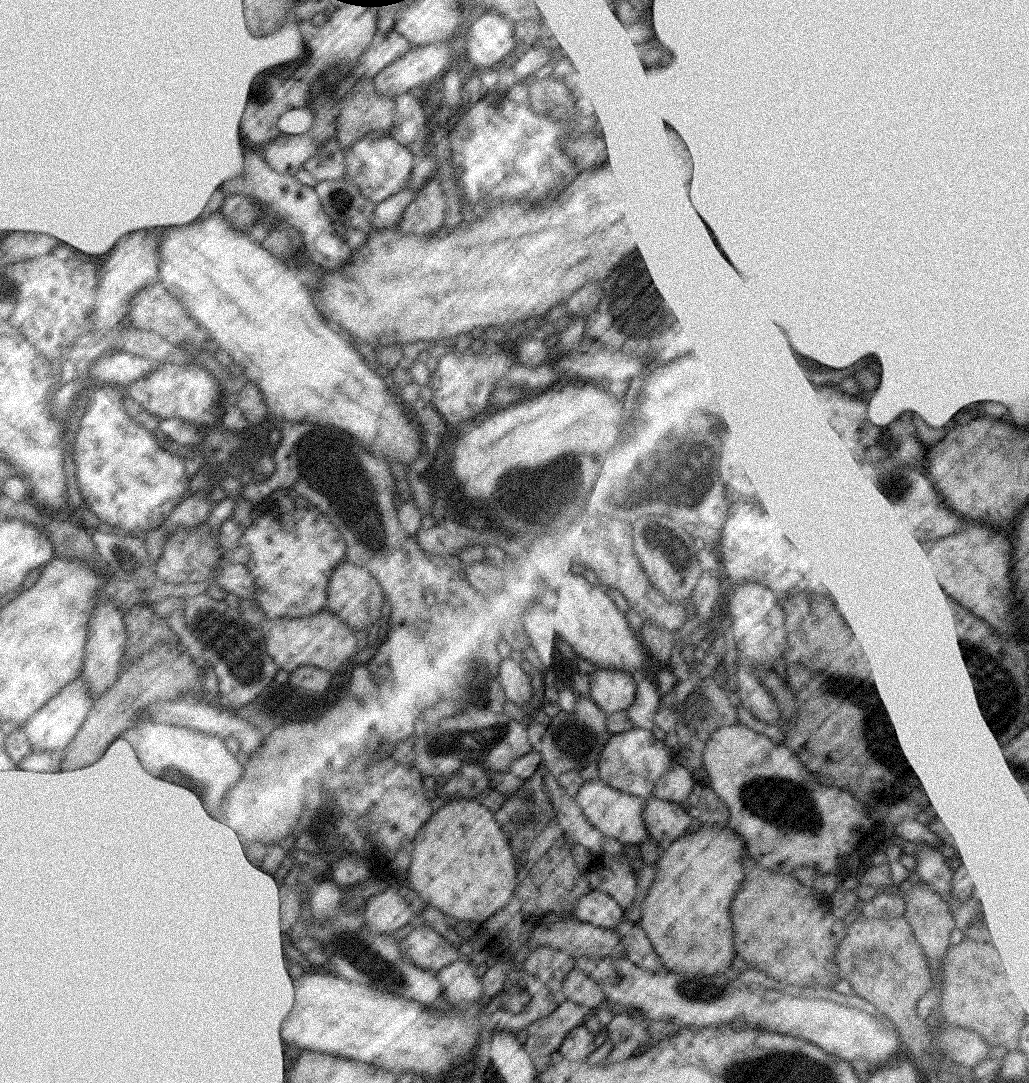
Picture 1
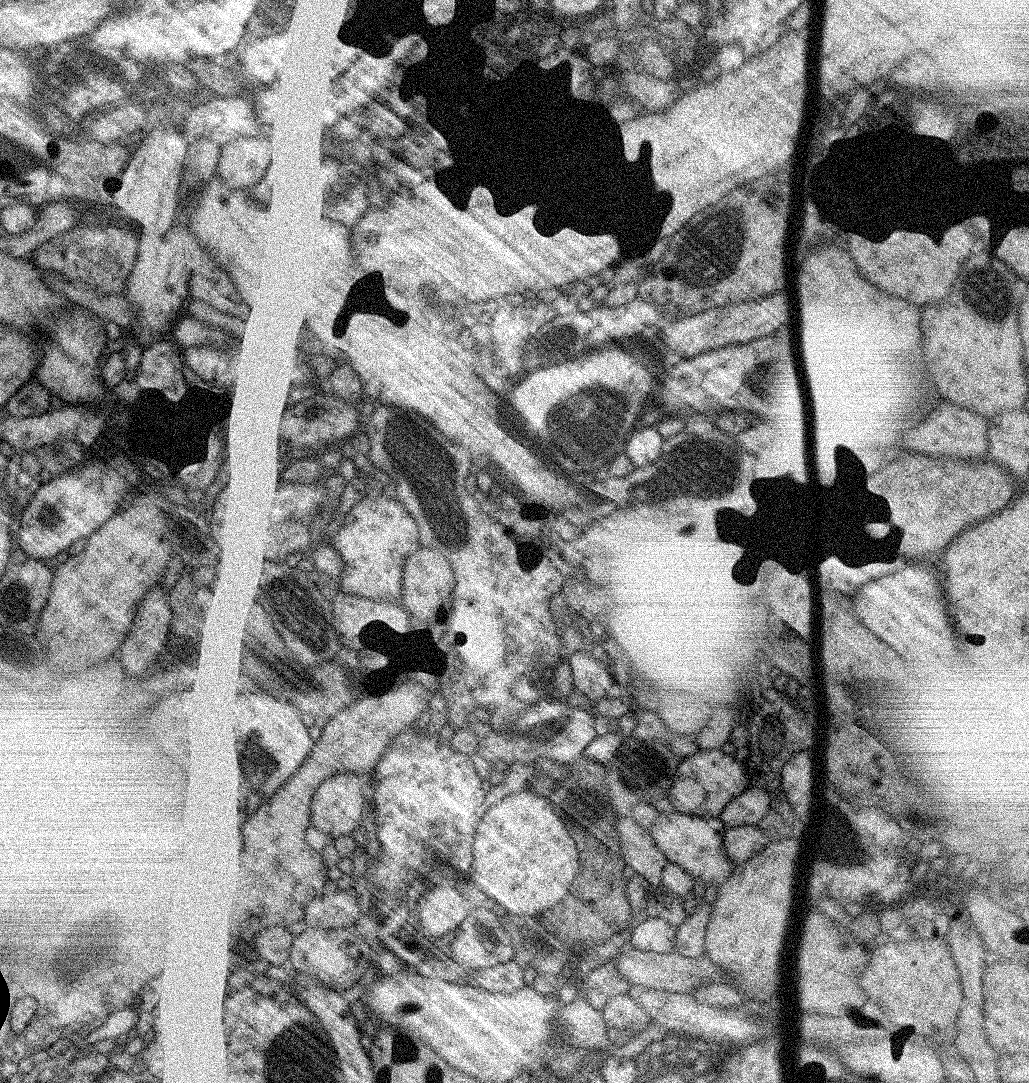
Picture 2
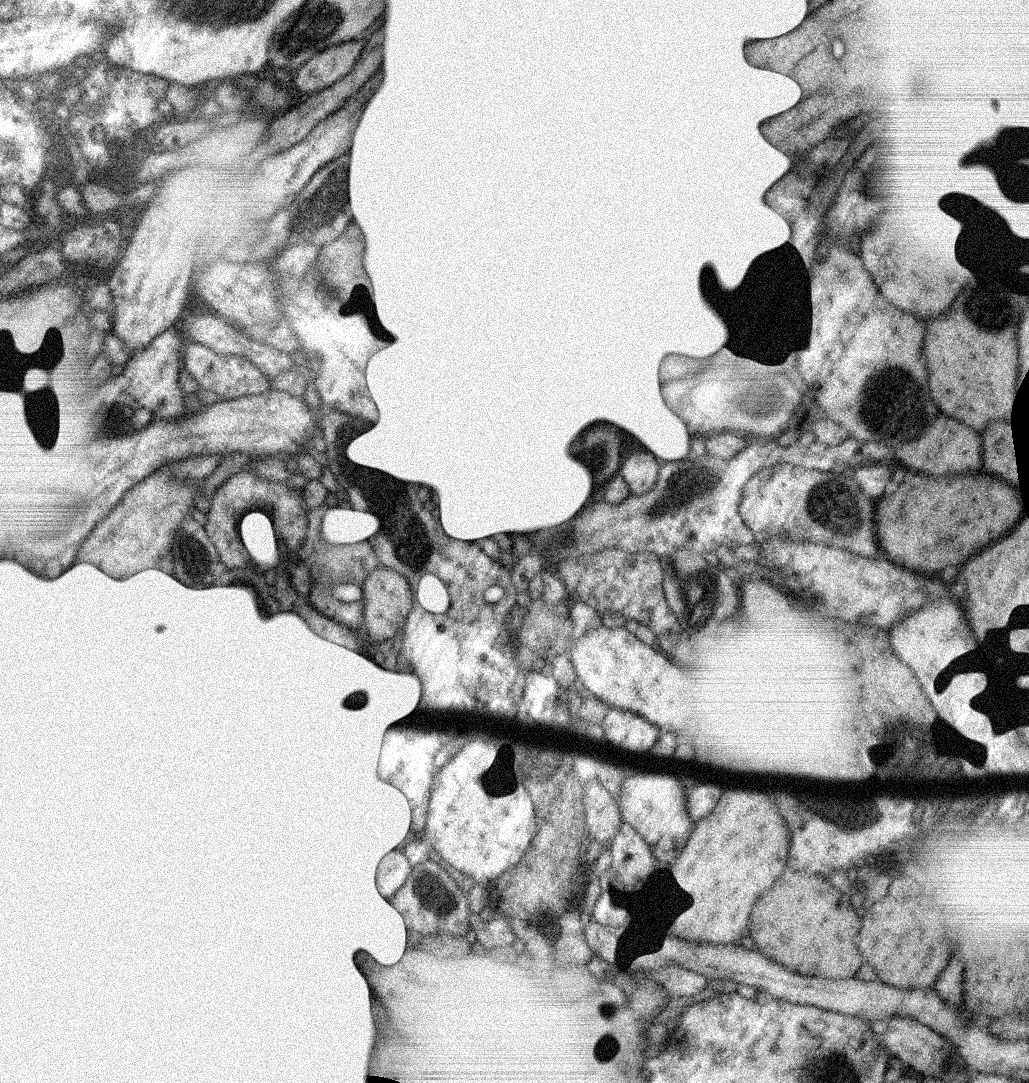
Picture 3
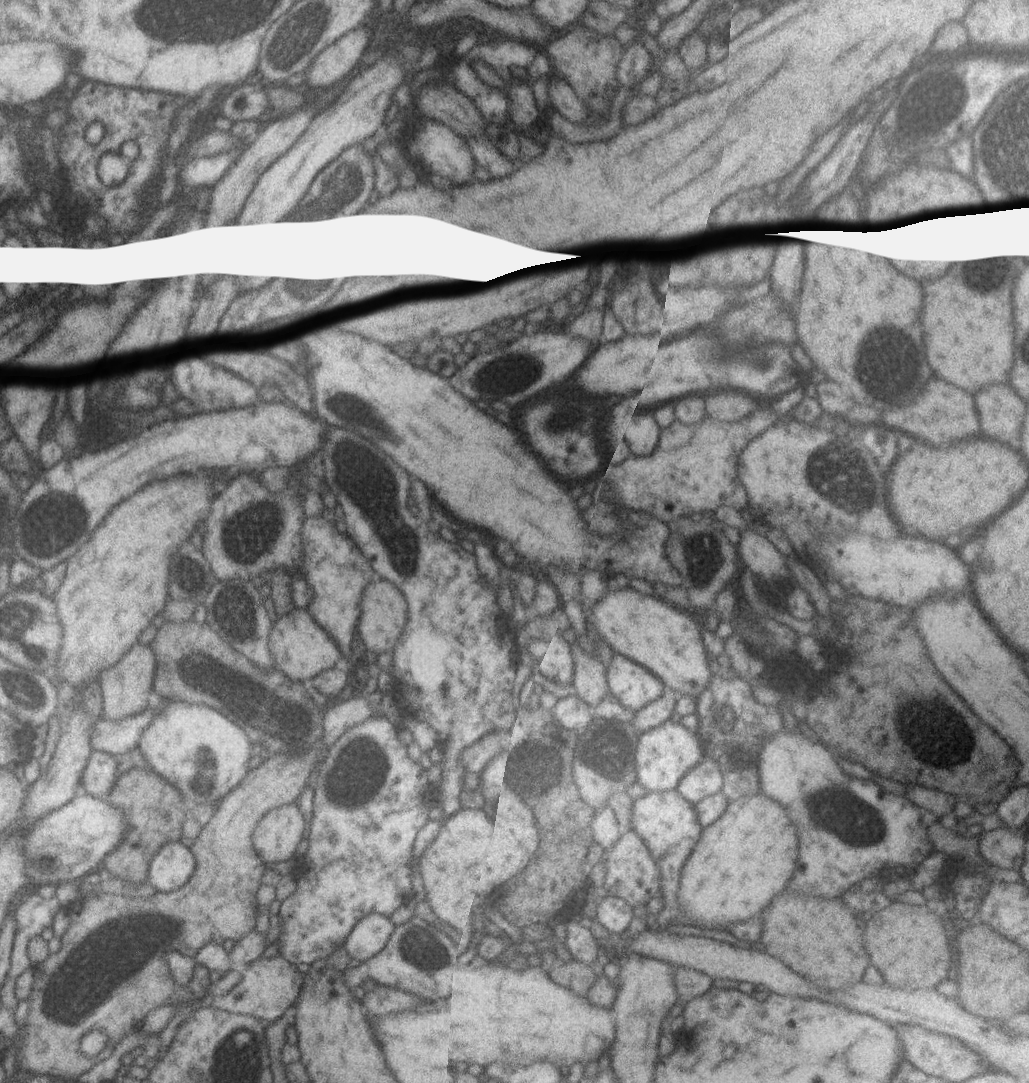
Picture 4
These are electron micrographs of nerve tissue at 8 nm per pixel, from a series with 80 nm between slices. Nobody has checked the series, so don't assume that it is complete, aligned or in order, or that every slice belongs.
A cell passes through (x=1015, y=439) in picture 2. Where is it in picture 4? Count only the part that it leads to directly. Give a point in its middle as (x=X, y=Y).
(x=1002, y=412)

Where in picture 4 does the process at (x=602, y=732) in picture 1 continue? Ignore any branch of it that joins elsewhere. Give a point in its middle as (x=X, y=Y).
(x=589, y=682)

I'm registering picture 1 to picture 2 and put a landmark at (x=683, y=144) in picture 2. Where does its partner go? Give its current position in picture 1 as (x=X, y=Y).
(x=605, y=192)

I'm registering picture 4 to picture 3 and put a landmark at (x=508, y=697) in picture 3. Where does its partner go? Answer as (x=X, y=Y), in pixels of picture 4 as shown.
(x=502, y=693)

